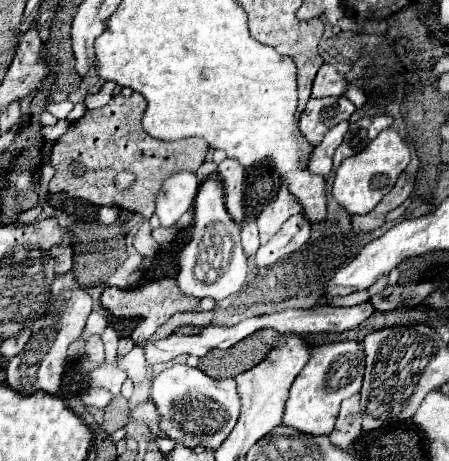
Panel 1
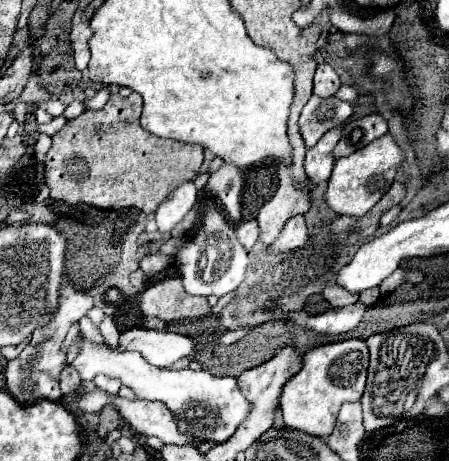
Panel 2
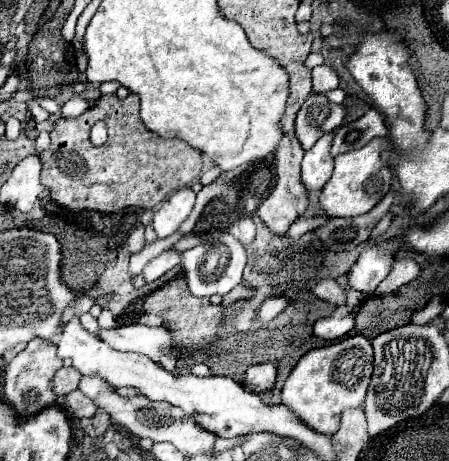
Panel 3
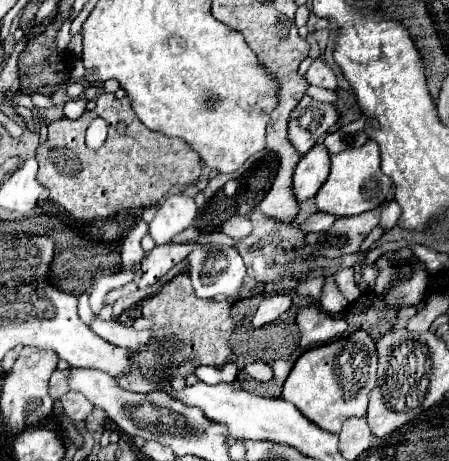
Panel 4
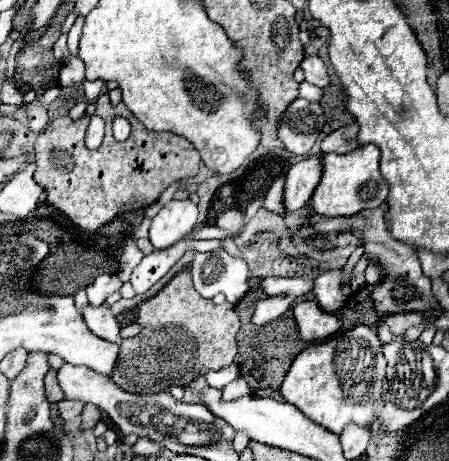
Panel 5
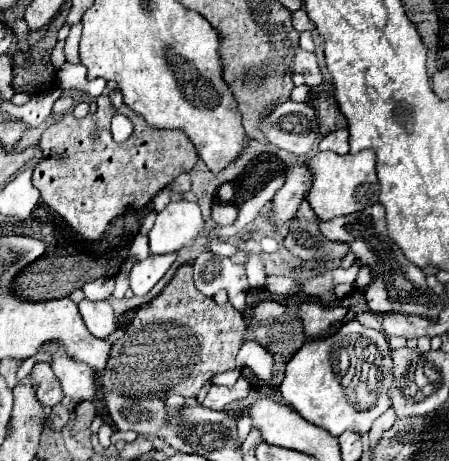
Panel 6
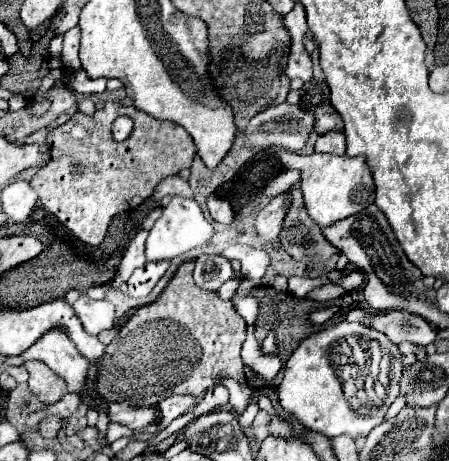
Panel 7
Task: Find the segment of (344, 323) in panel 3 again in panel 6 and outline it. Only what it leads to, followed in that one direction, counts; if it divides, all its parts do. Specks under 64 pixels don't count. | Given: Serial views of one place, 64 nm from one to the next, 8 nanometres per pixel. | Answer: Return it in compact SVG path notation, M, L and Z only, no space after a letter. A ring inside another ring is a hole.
M304 302L298 308L298 316L304 324L304 332L310 338L322 338L328 334L328 328L344 318L342 306L322 306L314 302Z

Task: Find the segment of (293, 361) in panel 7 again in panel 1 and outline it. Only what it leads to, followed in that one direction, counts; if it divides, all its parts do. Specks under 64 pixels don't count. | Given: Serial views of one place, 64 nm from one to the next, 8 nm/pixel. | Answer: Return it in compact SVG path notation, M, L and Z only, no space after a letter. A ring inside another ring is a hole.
M336 342L318 346L306 368L296 376L286 402L282 424L306 434L330 434L336 424L340 402L360 392L364 376L364 348L358 342Z

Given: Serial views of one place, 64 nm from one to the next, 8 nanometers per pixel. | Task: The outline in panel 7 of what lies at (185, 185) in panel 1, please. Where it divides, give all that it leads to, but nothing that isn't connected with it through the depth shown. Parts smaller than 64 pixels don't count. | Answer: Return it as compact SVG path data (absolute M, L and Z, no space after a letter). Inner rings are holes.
M174 196L168 206L164 206L162 216L154 222L148 240L146 240L146 258L148 260L172 260L192 248L198 248L206 244L214 236L212 224L204 218L200 206L196 200L186 200L180 196Z

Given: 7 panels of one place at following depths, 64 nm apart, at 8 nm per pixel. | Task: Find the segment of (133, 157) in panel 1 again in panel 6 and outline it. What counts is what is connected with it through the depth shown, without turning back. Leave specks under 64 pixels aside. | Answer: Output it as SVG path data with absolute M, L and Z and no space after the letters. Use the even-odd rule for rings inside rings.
M106 94L98 98L96 114L88 114L80 120L72 114L64 114L62 120L44 130L38 146L52 148L52 154L42 158L32 174L32 182L40 190L42 200L56 212L62 212L68 204L68 224L92 242L100 240L112 218L126 210L146 206L176 176L190 172L198 162L198 152L188 136L176 130L148 128L128 106L116 110ZM116 112L128 116L134 124L134 134L122 144L114 144L110 134L110 120ZM94 126L100 130L96 140L92 136Z

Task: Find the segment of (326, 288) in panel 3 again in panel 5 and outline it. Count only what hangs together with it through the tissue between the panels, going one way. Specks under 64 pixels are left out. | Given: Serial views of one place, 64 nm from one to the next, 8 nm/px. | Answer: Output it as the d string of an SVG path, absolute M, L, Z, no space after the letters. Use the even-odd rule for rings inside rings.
M266 278L262 280L262 290L268 296L292 296L294 300L298 296L304 296L312 292L314 280L308 278Z

